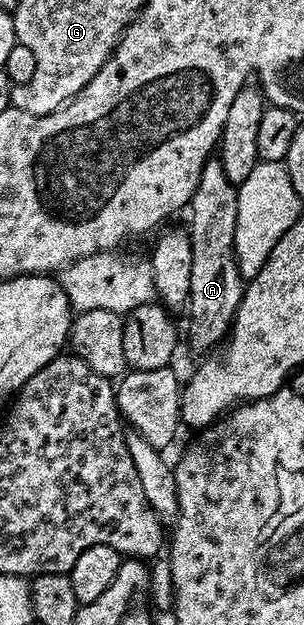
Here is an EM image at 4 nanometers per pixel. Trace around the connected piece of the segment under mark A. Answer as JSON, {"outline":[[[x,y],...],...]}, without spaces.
{"outline":[[[209,159],[202,167],[198,187],[190,202],[192,214],[188,217],[188,225],[186,224],[192,248],[190,291],[186,302],[188,341],[196,349],[208,349],[204,351],[215,350],[229,336],[232,320],[236,318],[246,288],[245,278],[241,277],[236,262],[234,243],[238,223],[237,192],[237,186],[226,179],[226,171],[222,171],[219,159]]]}

